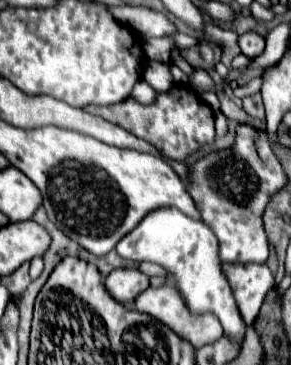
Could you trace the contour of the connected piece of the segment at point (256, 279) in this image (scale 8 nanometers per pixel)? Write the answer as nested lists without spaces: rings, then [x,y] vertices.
[[[223,264],[223,276],[233,290],[241,318],[253,324],[265,294],[275,286],[271,270],[265,264]]]

